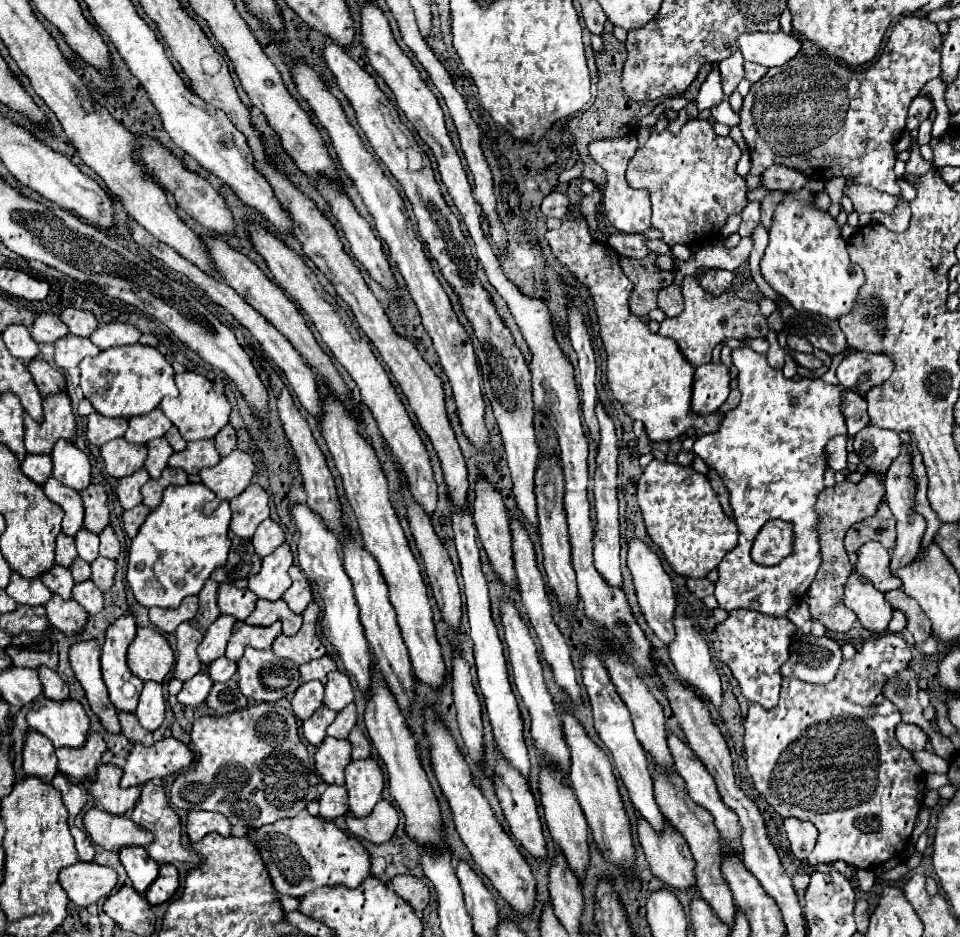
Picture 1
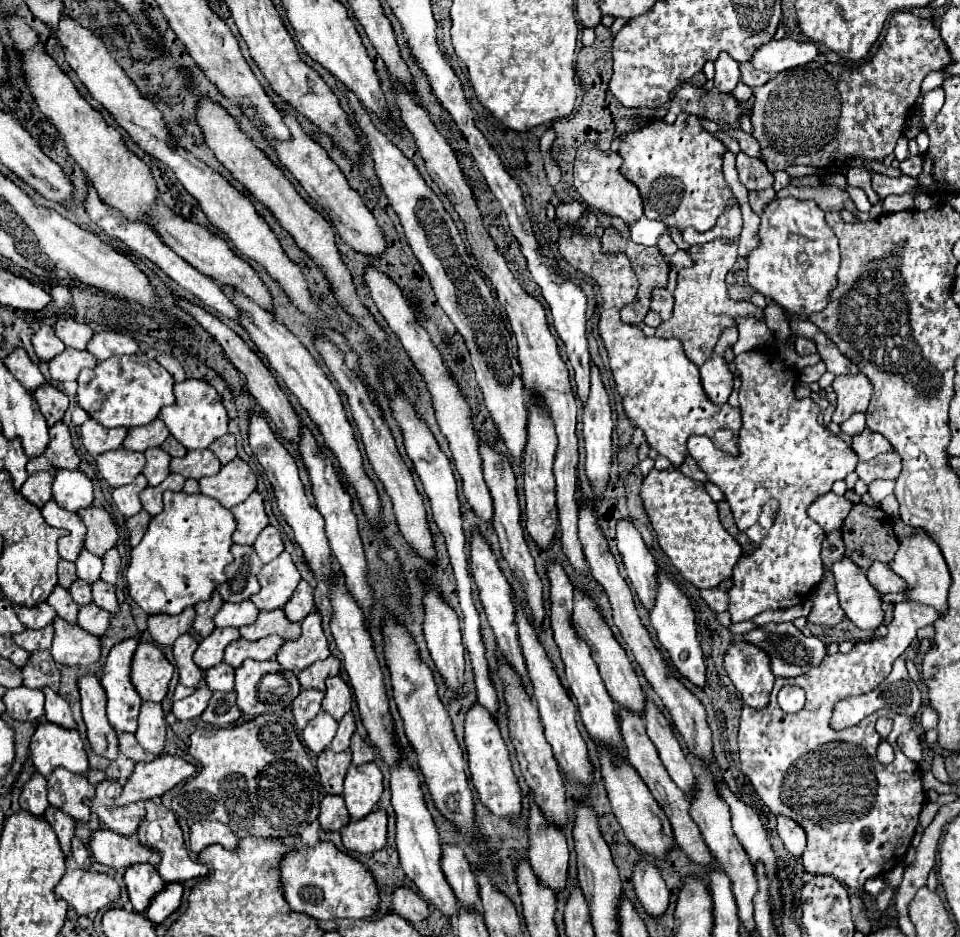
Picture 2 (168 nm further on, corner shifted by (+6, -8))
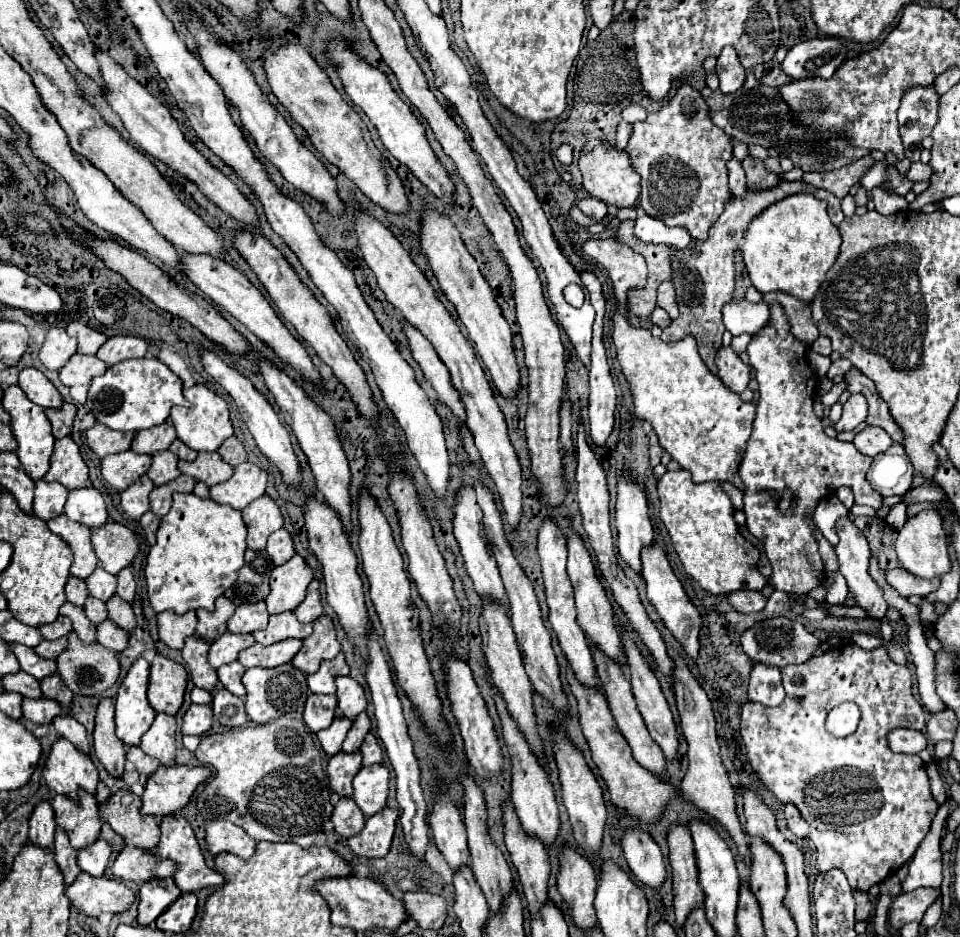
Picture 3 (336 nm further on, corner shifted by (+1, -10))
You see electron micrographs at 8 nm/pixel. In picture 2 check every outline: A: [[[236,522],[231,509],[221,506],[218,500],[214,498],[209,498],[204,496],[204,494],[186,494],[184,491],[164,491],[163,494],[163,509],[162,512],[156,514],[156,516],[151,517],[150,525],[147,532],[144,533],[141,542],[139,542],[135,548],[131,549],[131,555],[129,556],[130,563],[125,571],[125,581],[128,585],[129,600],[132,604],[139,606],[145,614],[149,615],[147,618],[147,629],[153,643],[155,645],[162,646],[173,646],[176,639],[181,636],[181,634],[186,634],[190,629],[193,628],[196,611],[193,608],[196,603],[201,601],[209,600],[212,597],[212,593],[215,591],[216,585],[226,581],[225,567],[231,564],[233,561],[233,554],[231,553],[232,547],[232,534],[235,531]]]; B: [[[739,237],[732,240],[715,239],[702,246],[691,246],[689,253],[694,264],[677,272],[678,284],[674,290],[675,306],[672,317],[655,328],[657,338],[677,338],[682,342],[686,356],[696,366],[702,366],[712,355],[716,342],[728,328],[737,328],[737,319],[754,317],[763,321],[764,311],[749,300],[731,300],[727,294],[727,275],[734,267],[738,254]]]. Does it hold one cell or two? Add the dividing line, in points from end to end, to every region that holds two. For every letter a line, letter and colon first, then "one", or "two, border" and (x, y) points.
A: two, border (192, 607), (187, 606), (175, 615), (168, 613), (149, 615)
B: one

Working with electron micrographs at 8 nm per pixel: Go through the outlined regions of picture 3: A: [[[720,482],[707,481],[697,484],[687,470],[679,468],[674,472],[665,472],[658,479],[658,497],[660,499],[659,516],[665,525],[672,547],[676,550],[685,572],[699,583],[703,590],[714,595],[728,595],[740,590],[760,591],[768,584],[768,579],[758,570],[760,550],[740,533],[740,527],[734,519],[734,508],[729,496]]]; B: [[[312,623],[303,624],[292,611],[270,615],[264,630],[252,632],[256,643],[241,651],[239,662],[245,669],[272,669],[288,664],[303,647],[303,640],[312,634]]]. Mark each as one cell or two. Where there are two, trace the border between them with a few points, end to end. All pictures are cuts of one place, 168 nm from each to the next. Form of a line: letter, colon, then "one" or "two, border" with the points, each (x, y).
A: one
B: two, border (301, 641), (298, 638), (288, 638), (268, 645), (256, 643)

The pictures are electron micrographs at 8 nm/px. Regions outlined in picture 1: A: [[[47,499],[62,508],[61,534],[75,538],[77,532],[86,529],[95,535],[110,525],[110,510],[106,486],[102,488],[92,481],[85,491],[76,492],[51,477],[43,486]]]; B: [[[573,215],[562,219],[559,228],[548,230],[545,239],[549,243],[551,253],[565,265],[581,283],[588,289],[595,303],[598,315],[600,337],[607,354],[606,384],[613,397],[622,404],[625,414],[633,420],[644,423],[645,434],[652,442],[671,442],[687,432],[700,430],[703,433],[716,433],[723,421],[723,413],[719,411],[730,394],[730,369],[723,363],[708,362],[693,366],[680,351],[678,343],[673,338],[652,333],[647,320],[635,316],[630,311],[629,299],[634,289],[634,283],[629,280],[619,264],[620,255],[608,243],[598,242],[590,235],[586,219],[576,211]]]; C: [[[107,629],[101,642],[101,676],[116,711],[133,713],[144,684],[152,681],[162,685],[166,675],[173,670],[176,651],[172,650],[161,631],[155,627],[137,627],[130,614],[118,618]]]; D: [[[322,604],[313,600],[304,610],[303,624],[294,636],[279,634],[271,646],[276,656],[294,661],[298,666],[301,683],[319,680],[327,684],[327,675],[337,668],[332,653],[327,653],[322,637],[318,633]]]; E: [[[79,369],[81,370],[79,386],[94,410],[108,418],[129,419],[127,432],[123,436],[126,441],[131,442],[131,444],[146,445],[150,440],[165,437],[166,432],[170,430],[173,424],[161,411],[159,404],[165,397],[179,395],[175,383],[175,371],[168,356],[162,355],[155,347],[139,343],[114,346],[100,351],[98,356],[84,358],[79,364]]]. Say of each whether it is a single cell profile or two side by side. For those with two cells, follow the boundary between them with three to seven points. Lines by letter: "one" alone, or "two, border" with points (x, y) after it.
A: two, border (79, 492), (84, 510), (84, 528)
B: two, border (695, 367), (690, 405), (698, 413), (702, 414), (718, 411)
C: two, border (137, 627), (135, 636), (127, 647), (126, 662), (127, 666), (145, 682)
D: two, border (327, 653), (312, 659), (298, 666)
E: two, border (158, 407), (156, 406), (148, 413), (133, 416), (129, 419)

